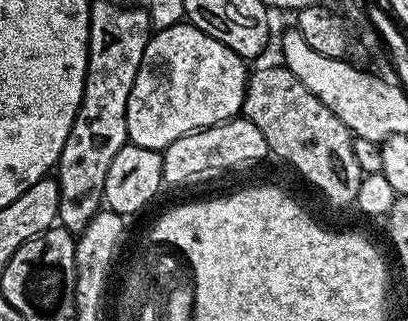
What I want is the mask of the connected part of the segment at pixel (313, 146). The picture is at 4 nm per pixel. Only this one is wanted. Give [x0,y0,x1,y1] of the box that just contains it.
[242,66,365,207]

